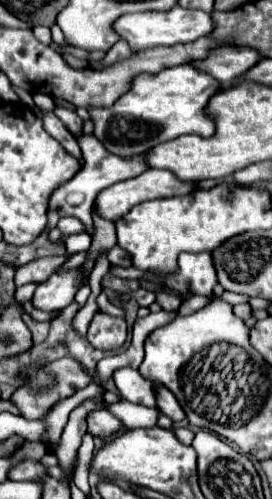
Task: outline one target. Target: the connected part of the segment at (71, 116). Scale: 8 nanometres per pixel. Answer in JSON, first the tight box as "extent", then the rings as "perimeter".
{"extent":[54,105,82,135],"perimeter":[[[56,105],[54,113],[64,121],[64,125],[70,129],[72,135],[82,133],[82,119],[76,115],[76,111],[70,111],[68,107],[60,107],[60,105]]]}

